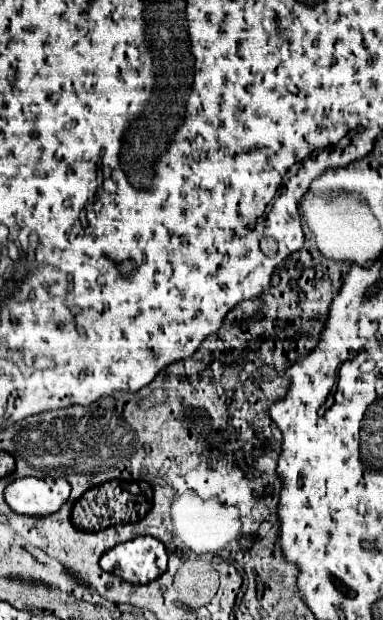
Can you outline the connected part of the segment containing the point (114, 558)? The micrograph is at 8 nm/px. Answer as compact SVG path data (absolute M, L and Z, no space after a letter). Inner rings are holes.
M137 537L109 549L101 557L101 569L115 571L127 583L151 583L167 571L167 549L155 537Z

